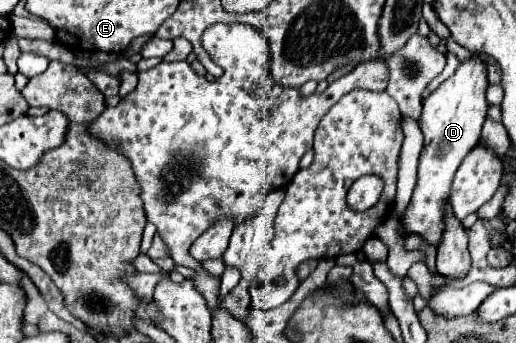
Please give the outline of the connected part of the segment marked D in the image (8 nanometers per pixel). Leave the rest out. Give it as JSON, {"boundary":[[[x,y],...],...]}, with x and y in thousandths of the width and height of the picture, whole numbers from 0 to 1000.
{"boundary":[[[917,157],[890,187],[874,227],[866,227],[835,280],[824,286],[820,332],[812,350],[824,397],[824,426],[812,461],[808,542],[797,595],[777,636],[785,682],[812,676],[828,706],[847,717],[859,671],[859,601],[870,577],[878,513],[897,461],[924,426],[932,397],[932,373],[948,315],[940,286],[944,251],[944,181]]]}

